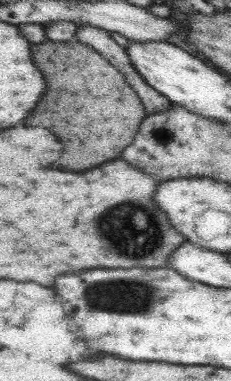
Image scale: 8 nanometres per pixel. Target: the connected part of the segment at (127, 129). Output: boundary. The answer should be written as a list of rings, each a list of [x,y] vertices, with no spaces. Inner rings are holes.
[[[75,38],[63,42],[43,40],[39,45],[31,45],[29,53],[33,65],[43,75],[45,91],[29,117],[21,123],[31,127],[43,125],[61,141],[61,161],[57,161],[57,165],[61,165],[61,169],[83,171],[89,169],[89,165],[95,167],[119,157],[121,149],[133,139],[143,117],[137,95],[127,87],[119,72]]]

